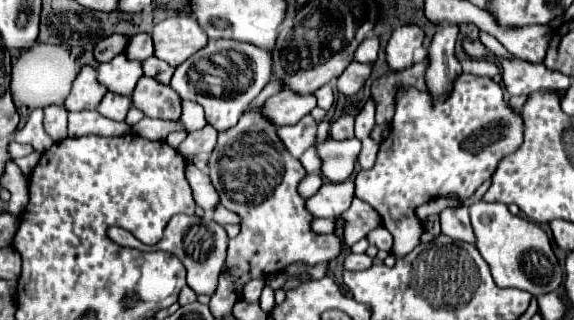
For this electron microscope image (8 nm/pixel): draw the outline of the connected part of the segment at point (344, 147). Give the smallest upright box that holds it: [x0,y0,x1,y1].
[319,138,361,182]

